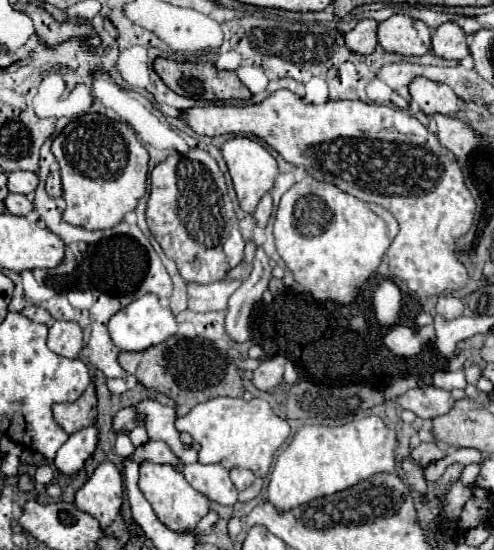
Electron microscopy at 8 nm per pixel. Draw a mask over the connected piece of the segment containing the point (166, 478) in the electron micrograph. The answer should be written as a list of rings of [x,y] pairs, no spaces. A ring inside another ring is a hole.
[[[142,462],[140,464],[140,480],[138,486],[146,500],[152,504],[156,516],[174,532],[190,532],[196,528],[198,520],[210,512],[210,498],[202,492],[194,490],[182,472],[178,472],[172,464],[156,464],[156,462]]]

